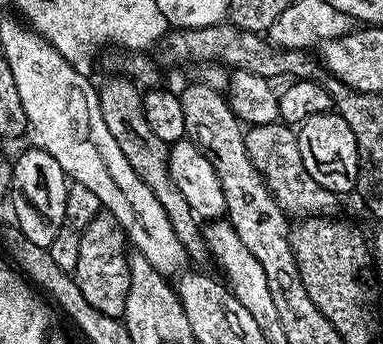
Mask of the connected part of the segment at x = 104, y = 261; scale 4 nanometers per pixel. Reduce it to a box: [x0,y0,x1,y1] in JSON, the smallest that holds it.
[74,212,130,318]

